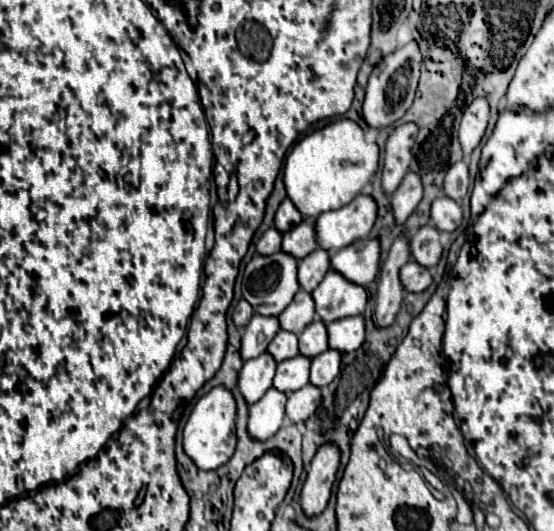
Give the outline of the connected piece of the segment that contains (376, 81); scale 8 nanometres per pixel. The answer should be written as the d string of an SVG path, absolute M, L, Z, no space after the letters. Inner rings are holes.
M409 41L407 45L399 47L397 51L385 55L375 65L375 69L369 77L367 93L365 93L365 101L363 101L363 117L369 127L385 127L405 115L405 111L411 107L411 103L415 99L421 61L423 59L421 59L417 41Z

